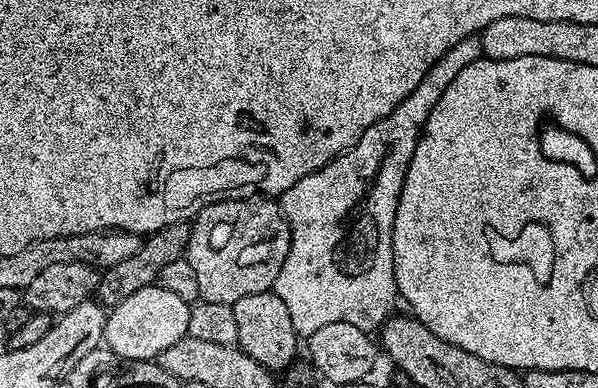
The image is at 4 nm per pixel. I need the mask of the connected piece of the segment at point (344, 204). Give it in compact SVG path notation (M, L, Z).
M475 36L460 40L416 84L416 88L388 116L384 116L376 124L372 124L360 136L360 140L350 150L345 150L324 168L304 176L292 188L288 188L280 196L282 214L290 226L290 251L284 260L284 268L280 268L280 276L274 281L274 293L284 300L288 313L292 316L292 328L300 336L308 336L316 332L316 328L324 328L324 324L356 324L356 328L374 332L381 327L395 309L394 298L399 297L396 276L394 275L394 257L392 256L392 228L396 220L396 204L400 200L400 192L404 188L404 176L408 172L408 164L412 160L412 152L416 152L418 138L422 135L424 124L436 108L436 100L444 96L444 88L468 68L477 58L483 57L482 39Z

